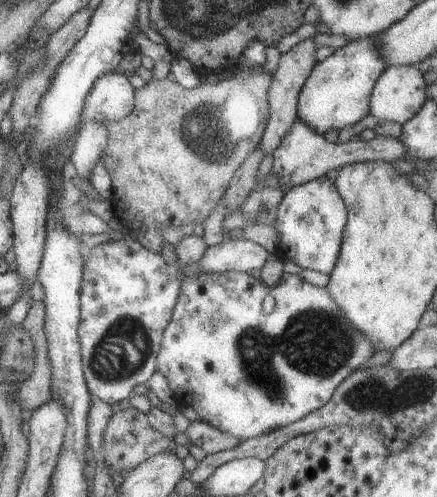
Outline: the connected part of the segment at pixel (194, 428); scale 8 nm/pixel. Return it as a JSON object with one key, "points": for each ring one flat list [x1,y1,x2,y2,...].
{"points":[[191,421,185,434,188,436,189,442,200,446,207,455,235,448,243,442,205,421]]}

